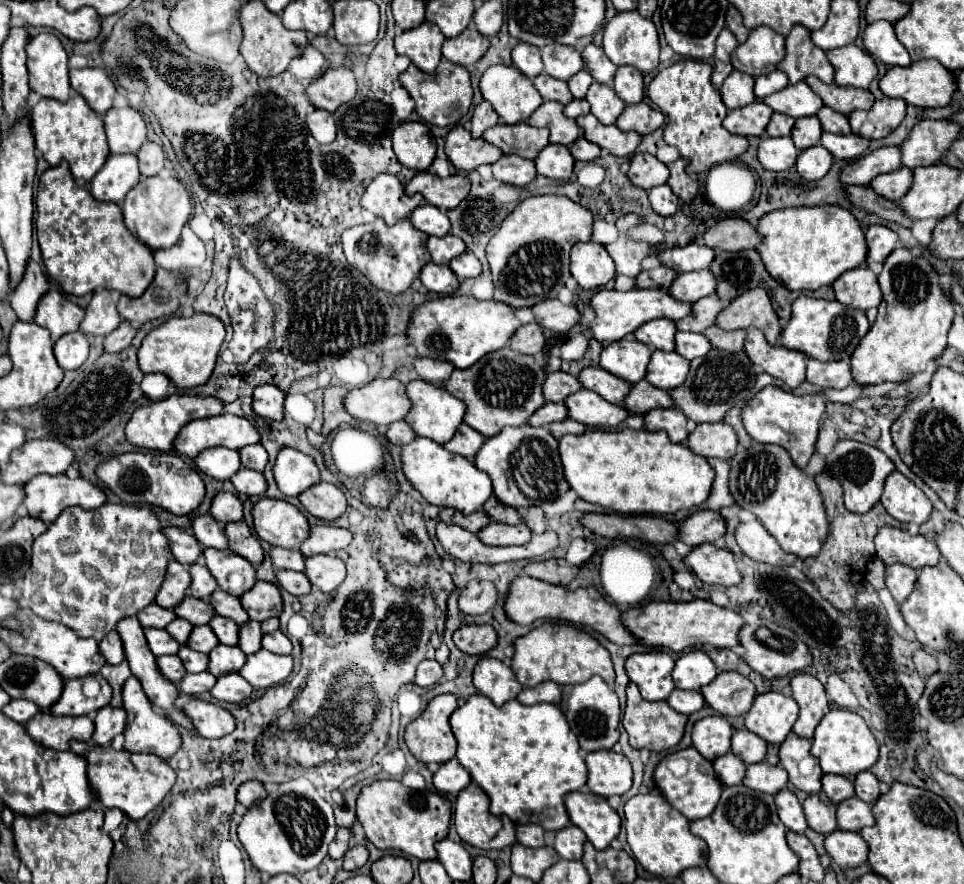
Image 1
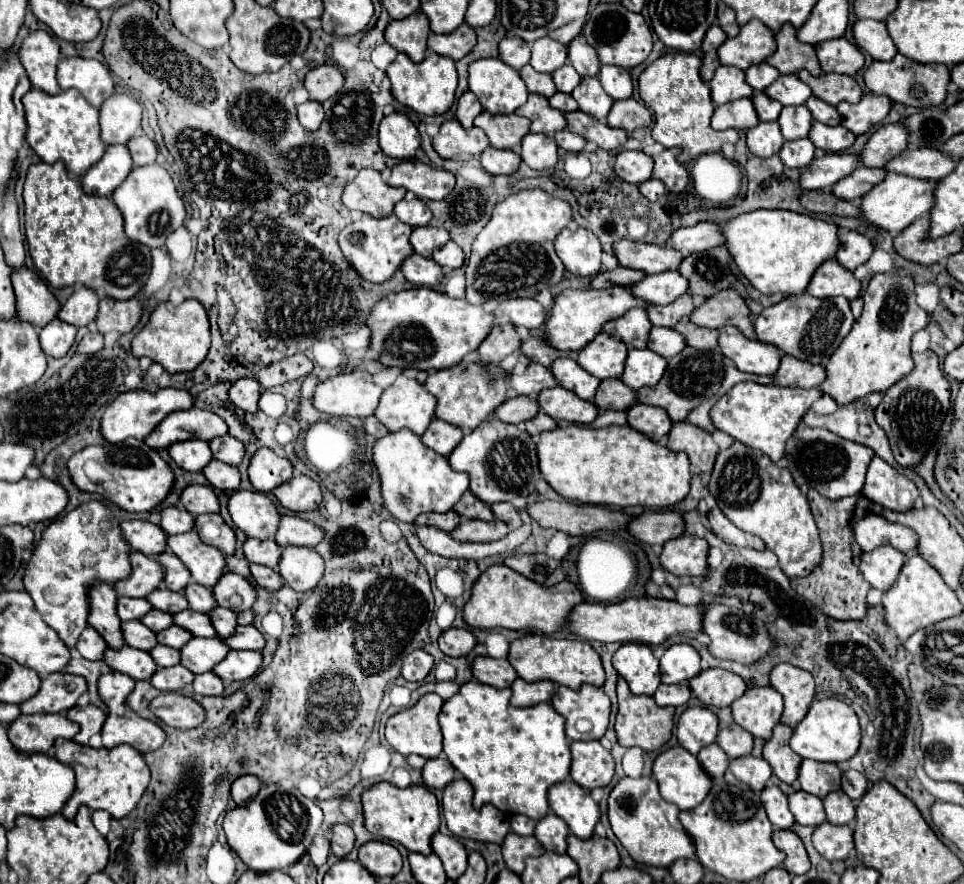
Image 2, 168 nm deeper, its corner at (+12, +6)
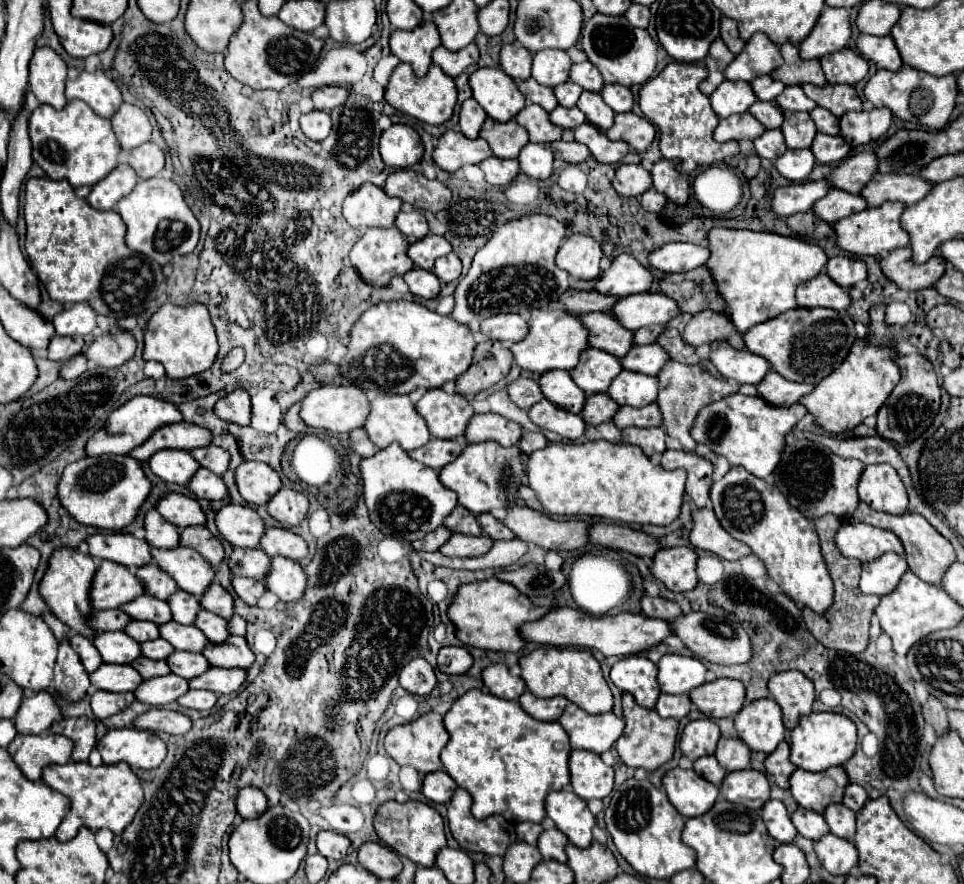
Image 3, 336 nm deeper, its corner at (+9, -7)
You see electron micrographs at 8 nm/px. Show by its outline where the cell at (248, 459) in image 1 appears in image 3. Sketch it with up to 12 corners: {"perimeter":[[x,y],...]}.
{"perimeter":[[216,445],[188,451],[200,467],[222,475],[230,453]]}

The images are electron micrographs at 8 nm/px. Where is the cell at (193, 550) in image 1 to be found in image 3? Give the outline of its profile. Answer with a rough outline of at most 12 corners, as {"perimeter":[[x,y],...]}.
{"perimeter":[[94,533],[94,559],[124,567],[152,561],[150,545],[130,533]]}

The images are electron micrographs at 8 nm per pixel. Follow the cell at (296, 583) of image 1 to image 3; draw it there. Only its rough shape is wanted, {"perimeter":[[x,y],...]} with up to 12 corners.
{"perimeter":[[232,577],[236,595],[256,605],[266,591],[264,581]]}

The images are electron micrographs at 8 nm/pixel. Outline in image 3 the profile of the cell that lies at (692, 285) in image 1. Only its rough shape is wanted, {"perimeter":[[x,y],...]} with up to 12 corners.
{"perimeter":[[662,293],[620,297],[612,313],[636,331],[666,325],[680,309]]}

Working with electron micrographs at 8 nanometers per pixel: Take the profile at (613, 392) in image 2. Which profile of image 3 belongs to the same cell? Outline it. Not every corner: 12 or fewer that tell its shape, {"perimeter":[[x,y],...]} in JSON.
{"perimeter":[[606,393],[586,399],[586,425],[612,421],[618,405]]}

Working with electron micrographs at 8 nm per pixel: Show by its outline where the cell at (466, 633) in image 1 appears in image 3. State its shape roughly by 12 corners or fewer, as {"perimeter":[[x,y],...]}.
{"perimeter":[[442,647],[438,669],[464,675],[472,667],[466,647]]}

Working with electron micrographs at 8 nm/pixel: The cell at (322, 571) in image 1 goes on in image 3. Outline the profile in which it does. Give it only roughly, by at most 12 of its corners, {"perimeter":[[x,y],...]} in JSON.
{"perimeter":[[272,557],[266,589],[296,601],[306,573],[292,559]]}

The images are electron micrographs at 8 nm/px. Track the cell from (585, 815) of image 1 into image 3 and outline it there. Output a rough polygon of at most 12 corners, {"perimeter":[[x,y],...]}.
{"perimeter":[[574,791],[546,797],[546,815],[576,847],[592,843],[594,815]]}

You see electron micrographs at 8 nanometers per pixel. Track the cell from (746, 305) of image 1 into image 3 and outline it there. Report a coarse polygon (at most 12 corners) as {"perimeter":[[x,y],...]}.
{"perimeter":[[696,313],[682,339],[692,347],[726,339],[744,349],[724,313]]}

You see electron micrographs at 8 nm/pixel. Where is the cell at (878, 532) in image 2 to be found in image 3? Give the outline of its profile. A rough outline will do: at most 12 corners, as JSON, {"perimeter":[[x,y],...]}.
{"perimeter":[[846,519],[834,541],[842,555],[874,561],[904,553],[894,533]]}

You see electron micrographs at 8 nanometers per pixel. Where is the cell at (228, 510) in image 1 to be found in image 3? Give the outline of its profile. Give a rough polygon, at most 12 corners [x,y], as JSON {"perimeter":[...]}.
{"perimeter":[[166,493],[156,511],[176,527],[204,525],[198,501]]}

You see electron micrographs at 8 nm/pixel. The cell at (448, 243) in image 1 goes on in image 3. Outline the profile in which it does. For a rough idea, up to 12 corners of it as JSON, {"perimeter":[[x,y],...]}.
{"perimeter":[[426,235],[410,245],[408,257],[416,267],[430,271],[450,243],[438,235]]}

